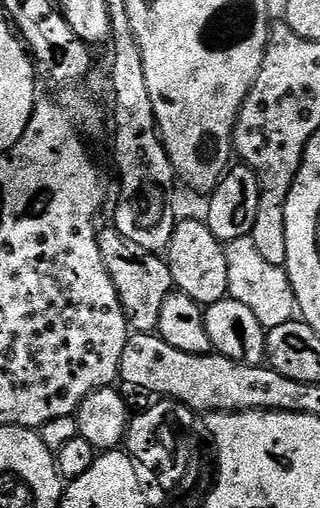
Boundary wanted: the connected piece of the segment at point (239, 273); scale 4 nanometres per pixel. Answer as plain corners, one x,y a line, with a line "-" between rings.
251,236
227,241
224,253
228,271
228,296
245,304
258,317
258,322
262,322
265,330
297,319
296,299
287,272
274,266
274,262
266,262
258,246
254,246

